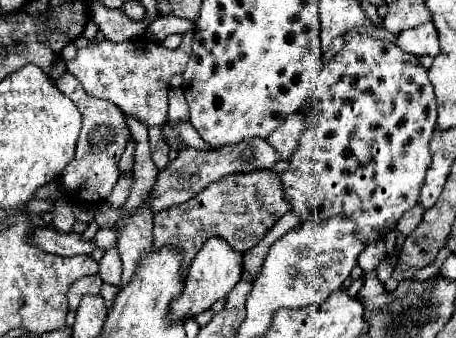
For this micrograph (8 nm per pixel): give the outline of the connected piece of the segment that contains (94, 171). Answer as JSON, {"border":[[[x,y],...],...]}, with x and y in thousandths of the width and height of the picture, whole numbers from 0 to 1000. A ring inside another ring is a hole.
{"border":[[[154,213],[136,219],[123,237],[123,254],[132,272],[140,272],[140,284],[149,284],[167,308],[171,331],[180,337],[180,391],[167,426],[167,462],[158,485],[149,485],[149,497],[136,509],[132,533],[145,550],[145,562],[180,586],[180,598],[202,604],[215,592],[232,592],[259,538],[259,521],[263,521],[259,479],[285,414],[272,337],[254,308],[241,308],[237,296],[219,296],[219,290],[189,278],[175,243]]]}

